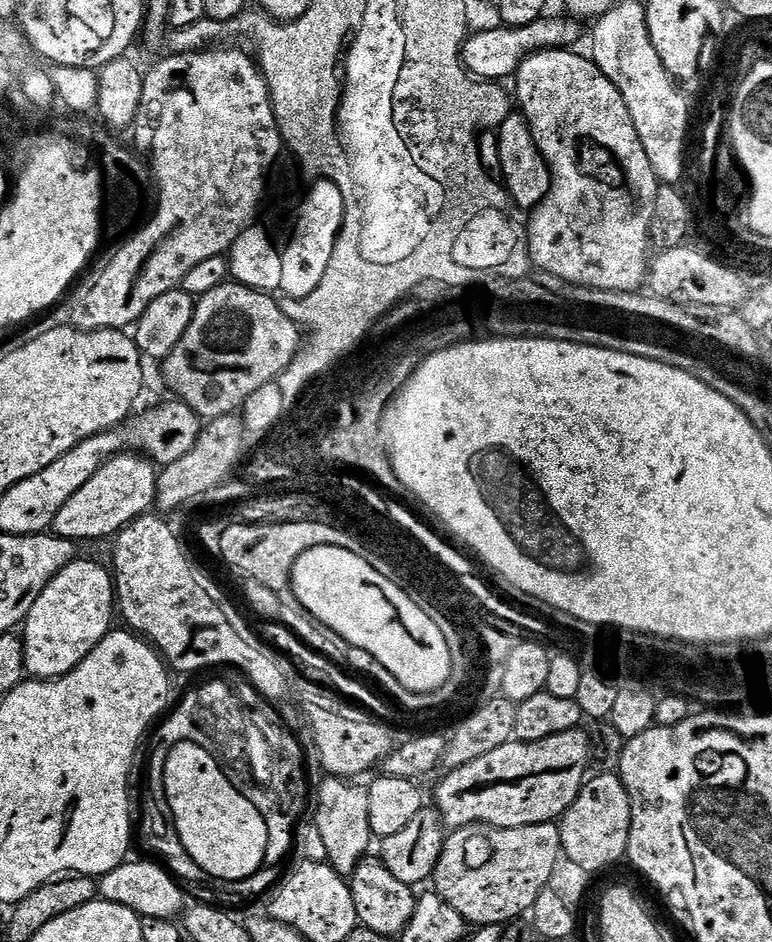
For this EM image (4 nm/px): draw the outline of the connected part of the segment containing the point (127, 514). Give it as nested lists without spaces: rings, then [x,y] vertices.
[[[143,455],[112,457],[97,470],[90,482],[86,482],[86,486],[82,486],[82,490],[78,490],[78,494],[74,494],[74,498],[70,498],[70,502],[66,502],[66,506],[62,506],[62,510],[58,510],[51,531],[77,542],[115,537],[129,522],[145,515],[155,505],[157,475],[157,465]]]

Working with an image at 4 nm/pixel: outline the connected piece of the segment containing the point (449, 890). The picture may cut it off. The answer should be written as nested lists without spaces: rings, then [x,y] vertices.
[[[555,823],[493,828],[472,824],[447,833],[438,866],[432,874],[434,890],[469,925],[507,925],[534,906],[534,898],[553,883],[556,863],[562,860],[560,829]]]

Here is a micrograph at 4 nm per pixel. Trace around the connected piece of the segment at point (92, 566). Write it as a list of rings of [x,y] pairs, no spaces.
[[[77,558],[38,594],[38,602],[30,606],[30,614],[22,625],[29,677],[57,680],[81,664],[108,635],[113,627],[114,580],[105,568],[92,560]]]

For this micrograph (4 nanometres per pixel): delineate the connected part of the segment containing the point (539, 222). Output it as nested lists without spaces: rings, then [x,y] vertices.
[[[546,48],[542,52],[533,52],[531,56],[527,56],[525,60],[522,62],[522,66],[515,74],[514,83],[516,83],[516,92],[514,88],[514,96],[518,101],[519,107],[520,104],[524,109],[522,109],[522,115],[525,120],[528,121],[528,125],[532,128],[532,133],[534,134],[534,140],[536,145],[538,146],[540,152],[544,156],[544,161],[548,164],[548,169],[552,171],[552,188],[548,192],[547,198],[542,201],[541,204],[536,205],[534,211],[531,213],[532,221],[527,221],[526,231],[528,234],[528,255],[532,258],[532,263],[535,265],[537,269],[541,272],[549,272],[550,274],[558,274],[558,278],[562,278],[566,282],[570,282],[571,284],[577,285],[581,288],[597,288],[598,290],[614,290],[615,292],[634,292],[640,289],[643,289],[646,284],[646,277],[648,275],[648,270],[650,267],[650,252],[648,256],[648,248],[650,248],[650,222],[651,218],[654,217],[655,210],[655,202],[658,198],[658,194],[660,193],[662,187],[662,181],[659,176],[656,175],[656,171],[654,170],[654,166],[650,164],[650,158],[646,154],[646,146],[642,146],[642,138],[638,134],[638,130],[634,126],[634,122],[632,121],[630,110],[626,106],[626,102],[619,90],[616,89],[614,82],[610,80],[606,76],[606,74],[602,74],[602,70],[597,64],[591,60],[587,55],[579,56],[576,53],[576,50],[565,50],[563,48]]]

